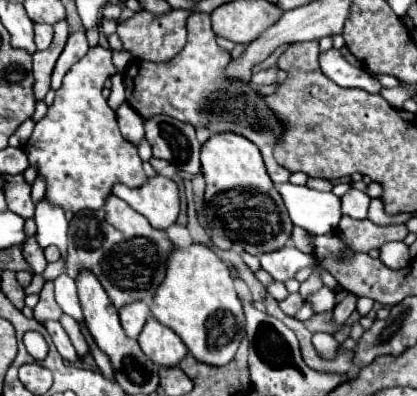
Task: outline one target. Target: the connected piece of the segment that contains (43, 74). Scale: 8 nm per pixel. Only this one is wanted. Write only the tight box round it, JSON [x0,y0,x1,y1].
[33,21,69,99]

